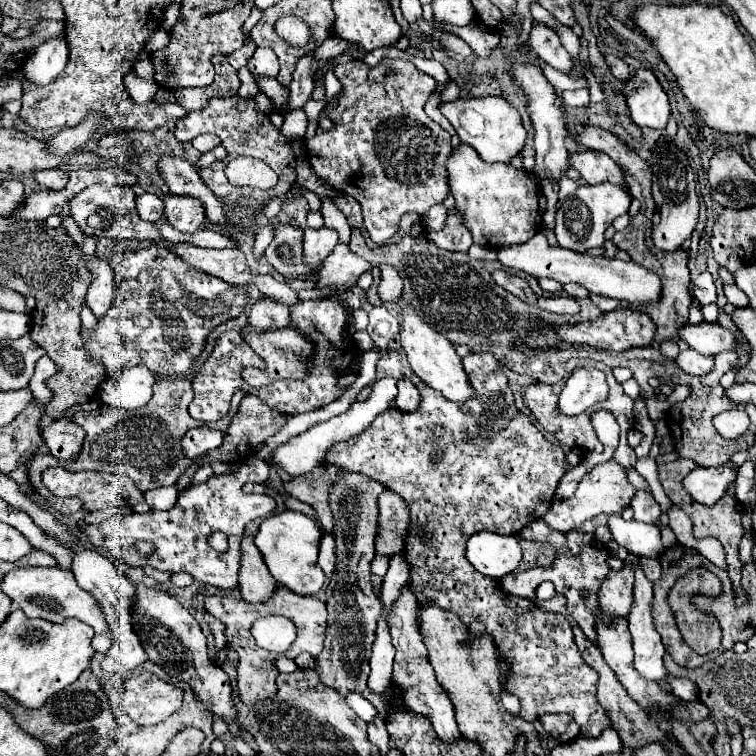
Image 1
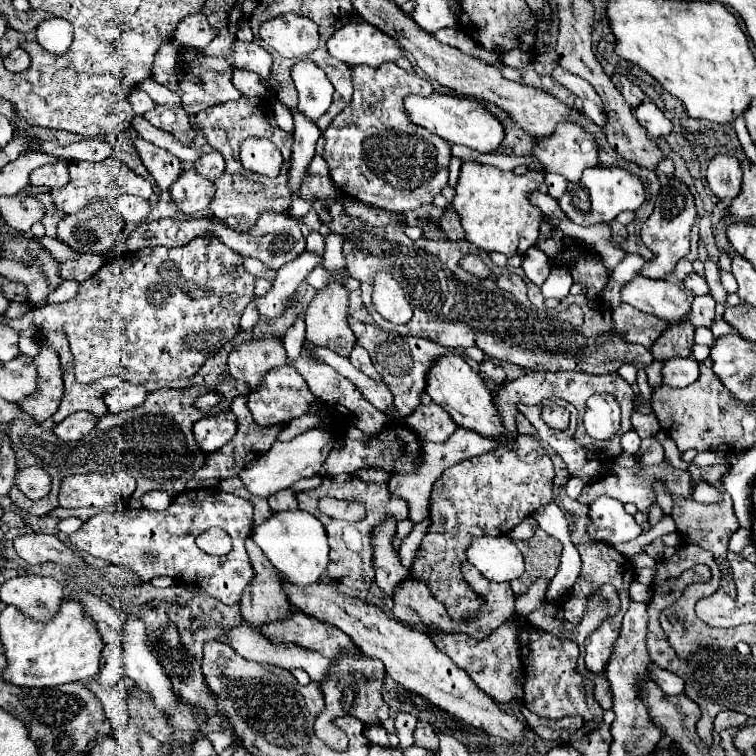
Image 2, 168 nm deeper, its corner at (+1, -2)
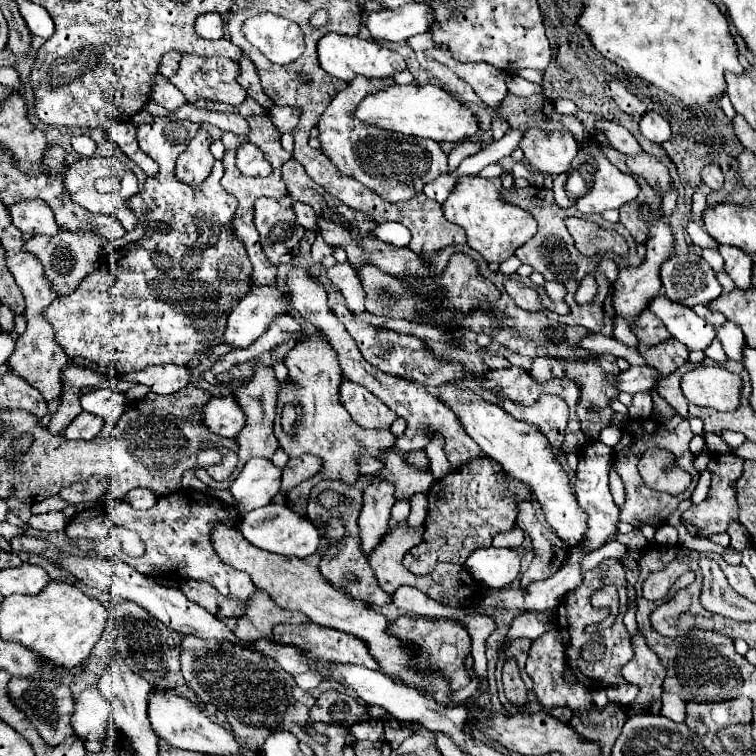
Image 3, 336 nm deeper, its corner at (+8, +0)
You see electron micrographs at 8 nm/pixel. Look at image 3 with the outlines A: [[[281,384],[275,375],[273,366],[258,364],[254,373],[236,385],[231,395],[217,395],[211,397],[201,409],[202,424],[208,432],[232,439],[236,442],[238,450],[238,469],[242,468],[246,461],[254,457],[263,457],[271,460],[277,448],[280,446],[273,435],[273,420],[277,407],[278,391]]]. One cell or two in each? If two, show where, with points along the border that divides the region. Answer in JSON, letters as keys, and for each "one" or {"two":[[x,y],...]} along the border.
{"A":{"two":[[231,394],[245,418],[244,424],[234,437]]}}

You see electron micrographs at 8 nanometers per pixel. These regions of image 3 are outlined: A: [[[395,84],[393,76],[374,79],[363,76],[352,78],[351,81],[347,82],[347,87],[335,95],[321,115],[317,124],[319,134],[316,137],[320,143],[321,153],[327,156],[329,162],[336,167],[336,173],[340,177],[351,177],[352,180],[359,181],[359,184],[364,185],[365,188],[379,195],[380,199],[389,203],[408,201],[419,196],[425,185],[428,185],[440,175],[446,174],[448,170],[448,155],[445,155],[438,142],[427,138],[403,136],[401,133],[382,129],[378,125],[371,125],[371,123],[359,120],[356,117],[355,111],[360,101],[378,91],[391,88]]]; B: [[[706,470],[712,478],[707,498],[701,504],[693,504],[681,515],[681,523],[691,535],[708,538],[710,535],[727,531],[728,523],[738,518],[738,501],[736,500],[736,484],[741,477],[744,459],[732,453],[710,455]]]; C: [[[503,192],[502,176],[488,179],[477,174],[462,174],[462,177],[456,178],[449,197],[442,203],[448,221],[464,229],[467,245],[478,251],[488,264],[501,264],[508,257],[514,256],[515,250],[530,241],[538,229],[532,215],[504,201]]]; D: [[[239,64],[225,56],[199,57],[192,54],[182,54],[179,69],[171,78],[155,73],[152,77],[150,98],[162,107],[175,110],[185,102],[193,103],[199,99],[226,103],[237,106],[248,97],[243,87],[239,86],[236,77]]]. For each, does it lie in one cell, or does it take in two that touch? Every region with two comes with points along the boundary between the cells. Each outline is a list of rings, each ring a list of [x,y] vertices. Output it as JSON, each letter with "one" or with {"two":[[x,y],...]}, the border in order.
{"A":"one","B":"one","C":"one","D":{"two":[[169,78],[182,93],[186,101]]}}

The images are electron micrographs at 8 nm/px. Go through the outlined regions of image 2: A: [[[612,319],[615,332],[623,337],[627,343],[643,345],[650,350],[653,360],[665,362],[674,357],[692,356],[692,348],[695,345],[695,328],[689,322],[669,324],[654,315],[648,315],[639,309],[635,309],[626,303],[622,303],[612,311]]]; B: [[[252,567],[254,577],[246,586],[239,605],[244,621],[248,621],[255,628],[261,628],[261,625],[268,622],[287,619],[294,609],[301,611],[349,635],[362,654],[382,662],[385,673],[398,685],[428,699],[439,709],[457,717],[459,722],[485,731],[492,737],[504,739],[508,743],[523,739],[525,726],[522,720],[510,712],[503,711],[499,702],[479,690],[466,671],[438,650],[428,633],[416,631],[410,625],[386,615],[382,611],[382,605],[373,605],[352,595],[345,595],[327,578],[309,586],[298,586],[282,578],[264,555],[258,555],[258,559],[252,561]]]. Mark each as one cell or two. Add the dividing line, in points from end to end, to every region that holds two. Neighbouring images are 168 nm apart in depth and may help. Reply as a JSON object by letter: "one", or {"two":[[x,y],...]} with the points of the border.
{"A":{"two":[[669,327],[657,337],[649,347],[650,349]]},"B":{"two":[[283,578],[281,582],[285,597],[294,608]]}}

